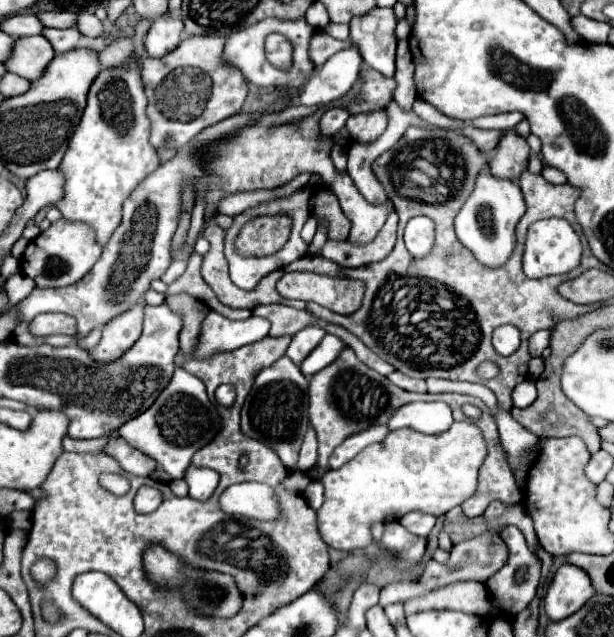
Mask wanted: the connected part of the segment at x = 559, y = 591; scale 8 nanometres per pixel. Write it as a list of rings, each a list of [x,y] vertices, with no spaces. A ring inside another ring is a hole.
[[[566,562],[558,568],[548,586],[544,598],[546,614],[550,620],[564,620],[566,616],[572,616],[576,610],[580,610],[580,606],[584,606],[584,602],[588,602],[594,594],[596,592],[590,576],[574,564]]]

